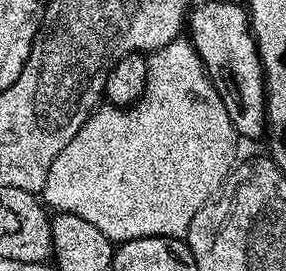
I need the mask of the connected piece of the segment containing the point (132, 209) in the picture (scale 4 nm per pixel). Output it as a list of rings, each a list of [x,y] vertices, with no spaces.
[[[180,36],[174,42],[165,44],[160,50],[154,51],[147,58],[147,87],[134,106],[124,108],[110,104],[100,105],[95,113],[89,116],[81,132],[77,132],[77,136],[73,136],[73,140],[69,140],[69,144],[65,144],[61,152],[57,152],[57,160],[53,160],[49,168],[49,176],[41,192],[41,198],[52,211],[60,214],[76,214],[81,216],[81,220],[89,220],[93,228],[101,228],[101,232],[105,232],[105,236],[115,244],[122,244],[134,238],[178,238],[186,235],[193,216],[197,216],[199,209],[206,202],[212,201],[222,190],[223,183],[230,179],[237,166],[235,149],[239,145],[241,145],[241,139],[235,133],[233,124],[229,120],[229,112],[225,112],[218,85],[207,77],[199,53],[192,48],[190,41]]]

